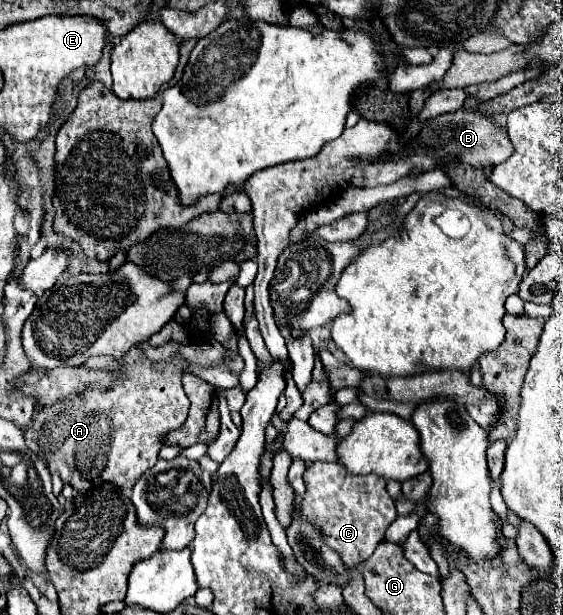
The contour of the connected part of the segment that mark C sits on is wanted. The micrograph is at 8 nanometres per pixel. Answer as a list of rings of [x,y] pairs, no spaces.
[[[317,461],[315,465],[311,463],[307,467],[303,481],[305,481],[305,495],[301,499],[299,515],[303,519],[307,519],[309,523],[315,523],[315,527],[319,527],[319,531],[323,531],[323,537],[327,537],[327,541],[325,541],[327,547],[331,547],[343,559],[343,563],[347,563],[347,567],[359,565],[365,559],[369,559],[369,555],[383,541],[387,527],[397,517],[395,503],[385,489],[385,479],[379,475],[351,475],[345,471],[345,467],[341,463]]]

